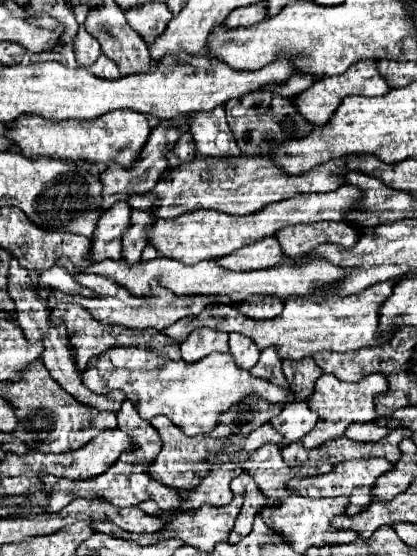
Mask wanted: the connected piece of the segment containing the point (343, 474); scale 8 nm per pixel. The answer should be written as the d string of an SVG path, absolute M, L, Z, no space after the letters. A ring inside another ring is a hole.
M362 458L362 460L350 460L350 462L342 462L342 464L336 464L332 468L332 472L328 474L322 474L322 476L312 476L312 478L292 478L288 480L286 488L290 490L290 494L300 494L300 496L308 496L308 498L324 498L324 496L348 496L350 498L350 504L346 508L346 516L354 516L358 512L362 512L370 502L372 502L372 496L370 496L370 488L374 484L374 480L388 472L392 468L392 464L388 460L382 460L382 458Z

